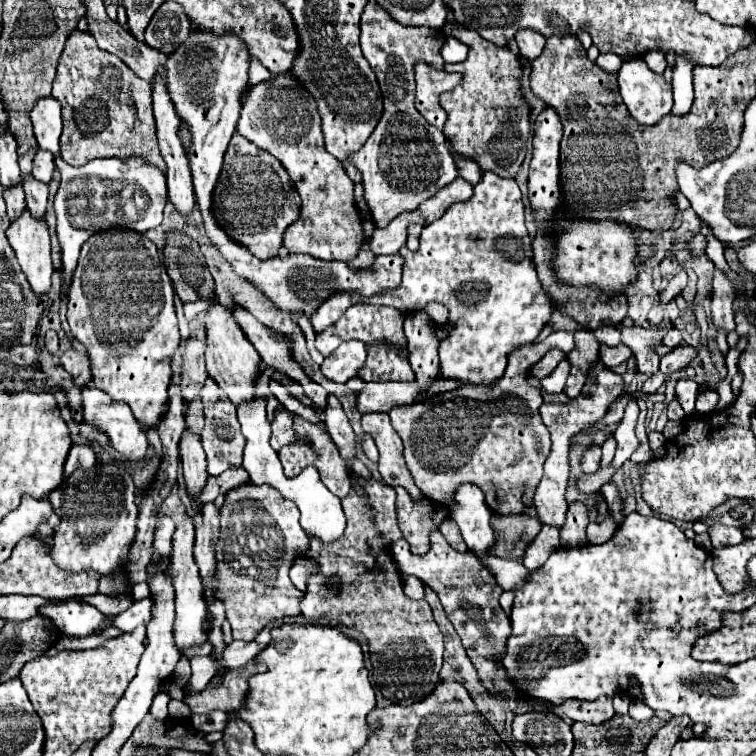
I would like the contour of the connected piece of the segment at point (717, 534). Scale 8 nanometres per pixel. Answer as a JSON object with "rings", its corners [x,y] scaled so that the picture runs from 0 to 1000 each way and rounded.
{"rings":[[[951,690],[938,696],[938,709],[940,709],[940,717],[943,717],[946,728],[978,720],[983,714],[980,696],[959,696],[959,693],[951,693]]]}

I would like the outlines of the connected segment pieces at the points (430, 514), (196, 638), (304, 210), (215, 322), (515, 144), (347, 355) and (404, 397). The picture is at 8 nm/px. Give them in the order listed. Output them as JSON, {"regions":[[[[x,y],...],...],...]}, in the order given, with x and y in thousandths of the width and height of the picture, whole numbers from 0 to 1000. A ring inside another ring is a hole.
{"regions":[[[[529,643],[522,649],[528,701],[544,720],[544,730],[560,735],[567,728],[567,704],[594,683],[591,671],[567,659],[546,664],[544,656]]],[[[245,685],[242,693],[234,696],[231,706],[229,706],[229,733],[226,733],[226,759],[229,759],[229,770],[231,770],[231,804],[234,804],[234,817],[231,817],[231,852],[234,857],[247,857],[255,852],[266,852],[274,847],[274,836],[269,833],[271,825],[271,810],[274,810],[274,799],[266,791],[269,783],[269,770],[263,762],[263,751],[258,749],[258,738],[255,738],[255,717],[258,717],[258,696],[253,685]]],[[[366,98],[353,108],[332,114],[321,132],[313,175],[364,206],[398,259],[398,286],[374,307],[380,333],[409,336],[433,347],[467,344],[480,317],[475,280],[467,267],[467,241],[448,220],[451,214],[430,198],[417,130],[401,119],[401,111],[385,98]]],[[[282,402],[276,413],[271,415],[271,442],[274,442],[274,460],[271,460],[271,479],[276,497],[295,513],[295,519],[306,526],[308,534],[332,529],[337,524],[337,505],[340,492],[345,481],[345,471],[335,460],[335,455],[327,450],[319,431],[313,431],[308,410]]],[[[594,21],[586,42],[589,48],[599,48],[620,63],[620,71],[612,82],[589,85],[591,95],[607,95],[612,106],[599,119],[581,127],[581,138],[591,148],[586,177],[597,190],[597,198],[607,206],[634,214],[636,228],[649,225],[663,230],[663,235],[681,235],[697,204],[697,183],[702,180],[702,138],[689,122],[689,74],[681,74],[671,61],[655,61],[652,56],[634,50],[628,40],[602,34],[599,21]]],[[[464,450],[464,452],[454,452],[443,466],[438,466],[427,481],[425,481],[425,492],[446,505],[446,508],[456,508],[462,500],[472,497],[475,487],[483,481],[485,474],[485,458],[480,452]]],[[[488,505],[472,521],[472,542],[485,545],[515,545],[520,537],[546,534],[552,526],[549,505]]]]}

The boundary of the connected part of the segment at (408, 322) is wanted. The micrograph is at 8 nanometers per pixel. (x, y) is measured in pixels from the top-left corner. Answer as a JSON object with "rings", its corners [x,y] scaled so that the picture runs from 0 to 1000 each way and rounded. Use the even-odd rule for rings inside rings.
{"rings":[[[546,413],[536,421],[536,444],[541,452],[541,481],[552,497],[554,519],[565,519],[581,497],[581,452],[570,434],[575,429],[562,413]]]}

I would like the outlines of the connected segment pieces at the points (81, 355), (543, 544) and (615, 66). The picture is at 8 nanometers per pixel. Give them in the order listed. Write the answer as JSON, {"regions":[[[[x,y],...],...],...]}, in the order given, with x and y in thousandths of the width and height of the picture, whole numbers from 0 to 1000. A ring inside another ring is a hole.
{"regions":[[[[89,463],[81,474],[83,487],[97,495],[97,503],[102,511],[115,511],[120,505],[120,481],[115,474],[115,466],[102,466],[102,463]]],[[[718,696],[713,709],[700,722],[700,733],[692,735],[692,746],[700,754],[710,754],[713,749],[718,749],[718,743],[724,743],[729,730],[734,730],[737,725],[742,725],[739,701],[731,698],[731,696]]],[[[792,71],[792,77],[787,82],[798,93],[806,93],[808,98],[816,98],[819,90],[821,90],[821,85],[824,85],[824,79],[819,74],[813,74],[813,71]]]]}

